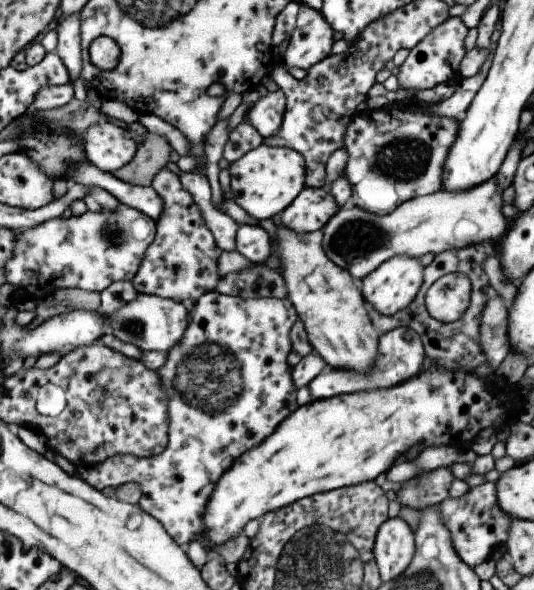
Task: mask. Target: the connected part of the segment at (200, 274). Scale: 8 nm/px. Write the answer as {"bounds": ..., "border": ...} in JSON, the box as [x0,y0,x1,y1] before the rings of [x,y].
{"bounds":[131,168,223,308],"border":[[[174,168],[158,171],[151,186],[163,198],[163,212],[156,223],[155,238],[131,282],[137,293],[174,300],[189,308],[191,302],[195,304],[201,296],[216,290],[221,280],[218,260],[223,251],[205,226],[199,206],[182,188]]]}

